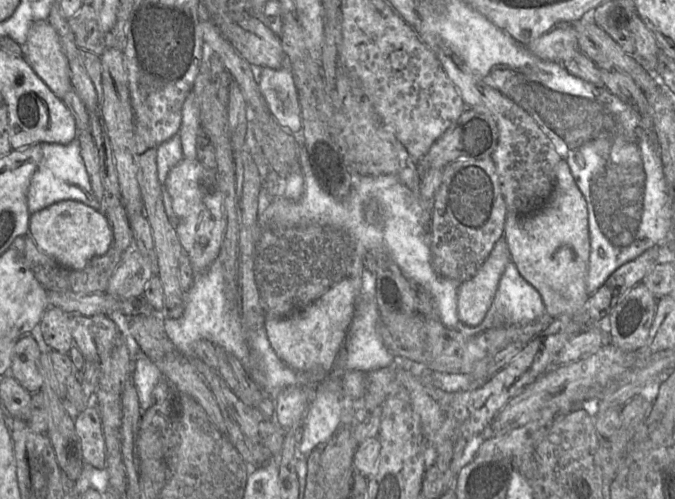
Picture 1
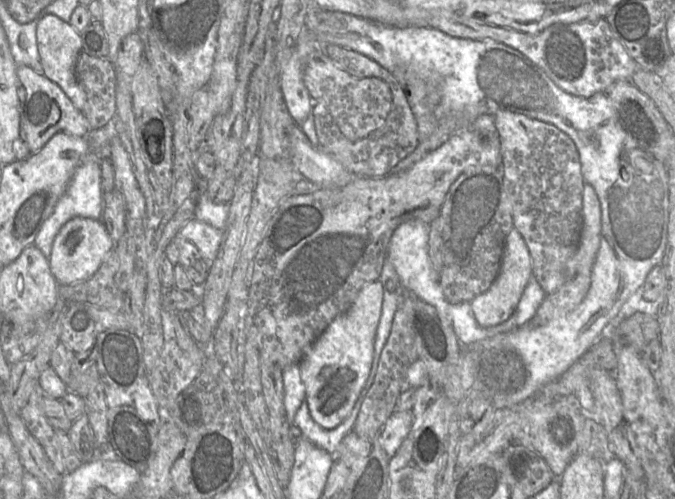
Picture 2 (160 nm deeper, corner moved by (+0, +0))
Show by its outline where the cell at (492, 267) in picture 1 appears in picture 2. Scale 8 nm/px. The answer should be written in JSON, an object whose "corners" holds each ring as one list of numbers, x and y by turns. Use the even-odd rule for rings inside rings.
{"corners":[[517,229,507,236,500,271,490,288,469,302,474,317,483,327,494,326,506,321,515,311,524,289,533,276,529,249]]}

